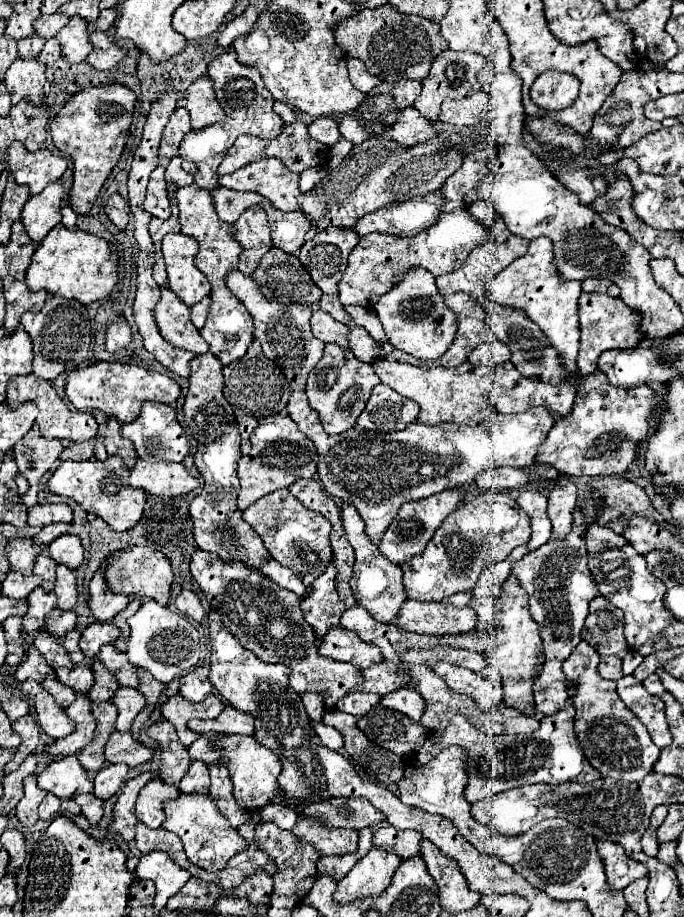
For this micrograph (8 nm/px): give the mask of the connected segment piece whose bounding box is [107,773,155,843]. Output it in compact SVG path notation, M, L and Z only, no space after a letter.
M143 773L131 781L125 783L125 787L121 789L121 795L113 807L113 821L107 827L109 833L117 833L123 841L133 841L135 837L135 825L139 823L135 817L135 799L139 795L139 789L147 783L155 779L155 775L151 773Z

